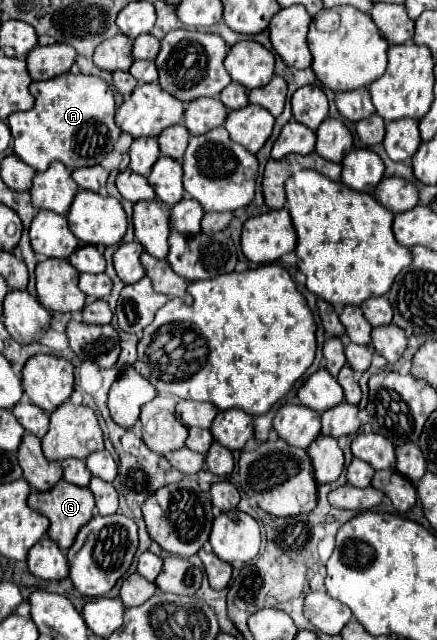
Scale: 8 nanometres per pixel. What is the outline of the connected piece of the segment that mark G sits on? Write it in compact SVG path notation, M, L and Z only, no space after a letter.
M59 481L55 487L51 487L49 491L45 493L39 493L39 491L33 491L29 495L29 507L39 511L41 515L45 515L49 519L49 537L61 547L61 551L67 551L77 535L77 531L93 517L93 509L95 509L95 499L93 499L93 493L87 489L87 487L77 487L77 485L71 485L67 481Z

